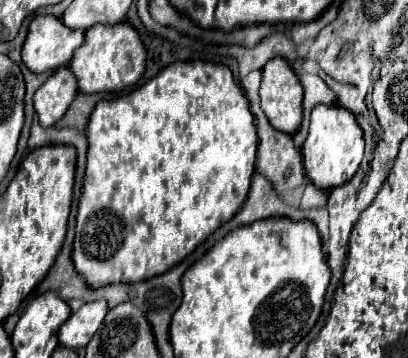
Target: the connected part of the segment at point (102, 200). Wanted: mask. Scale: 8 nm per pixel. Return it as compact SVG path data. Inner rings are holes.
M188 60L188 62L174 62L166 66L162 72L158 72L152 80L148 80L144 86L114 98L114 100L100 100L90 114L88 122L88 164L86 164L86 176L84 176L84 188L82 198L78 206L78 218L76 218L76 238L74 238L74 250L72 250L72 262L76 270L86 278L88 286L100 288L114 282L140 282L148 280L152 276L168 272L172 266L176 266L180 260L184 260L198 244L202 244L210 234L214 234L222 224L226 224L244 204L248 196L248 188L252 182L252 174L256 170L256 146L258 146L258 134L254 126L254 116L250 112L248 98L244 96L242 88L234 82L234 76L228 66L214 64L214 62L202 62L202 60Z

